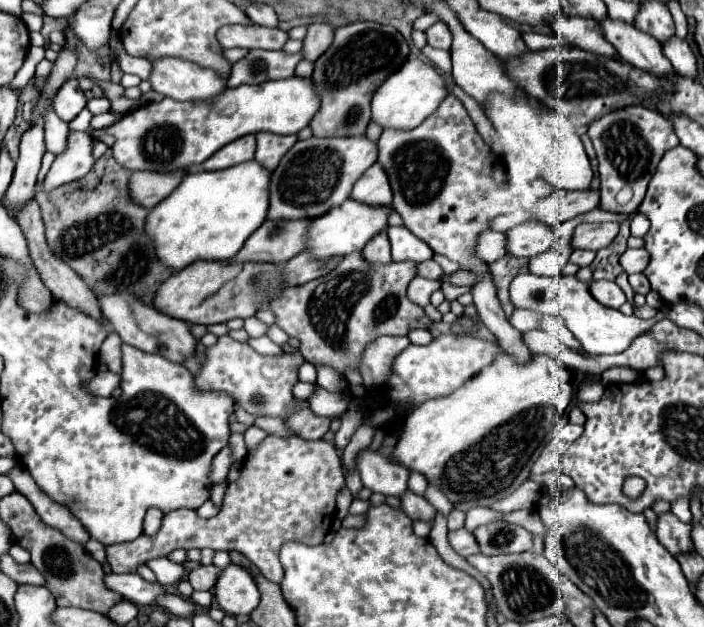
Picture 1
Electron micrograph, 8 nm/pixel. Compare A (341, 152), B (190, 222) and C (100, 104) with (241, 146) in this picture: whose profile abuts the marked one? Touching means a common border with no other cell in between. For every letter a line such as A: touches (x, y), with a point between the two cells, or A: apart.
A: apart
B: touches (225, 168)
C: apart

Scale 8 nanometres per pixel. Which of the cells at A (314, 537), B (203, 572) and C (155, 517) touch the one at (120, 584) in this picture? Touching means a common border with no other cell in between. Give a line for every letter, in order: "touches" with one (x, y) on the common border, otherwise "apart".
A: touches (124, 573)
B: apart
C: apart

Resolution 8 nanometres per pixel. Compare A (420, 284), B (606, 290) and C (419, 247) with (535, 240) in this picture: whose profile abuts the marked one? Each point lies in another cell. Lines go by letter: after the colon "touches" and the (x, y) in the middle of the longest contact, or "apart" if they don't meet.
A: apart
B: apart
C: apart

